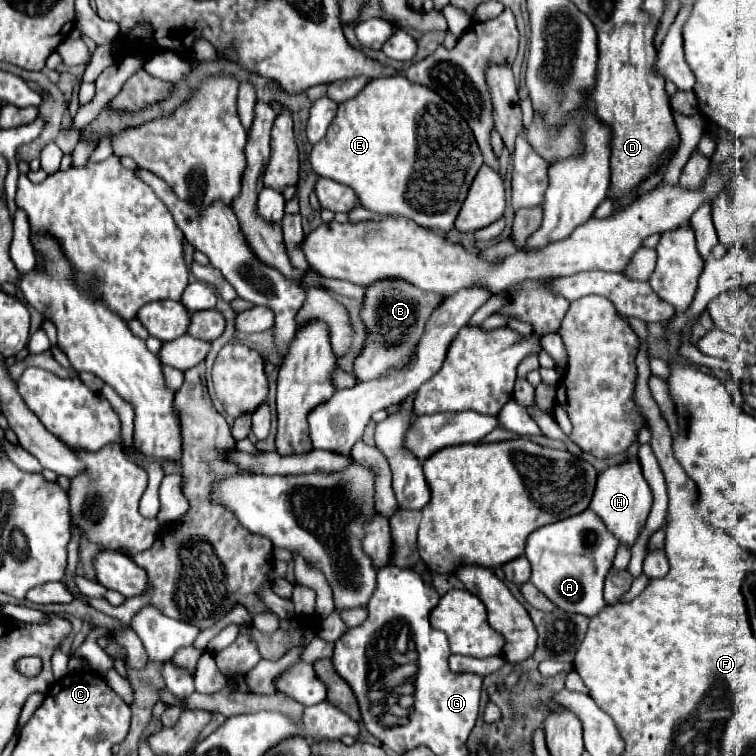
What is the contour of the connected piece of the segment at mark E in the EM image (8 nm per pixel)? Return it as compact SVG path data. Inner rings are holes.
M400 74L378 76L366 84L366 88L342 102L338 114L328 128L322 142L314 144L310 154L310 164L318 176L342 182L360 198L360 204L382 216L404 216L414 220L418 226L430 228L434 232L448 232L466 200L470 184L482 166L482 154L474 140L468 122L462 118L460 126L458 110L444 102L434 90L414 84Z

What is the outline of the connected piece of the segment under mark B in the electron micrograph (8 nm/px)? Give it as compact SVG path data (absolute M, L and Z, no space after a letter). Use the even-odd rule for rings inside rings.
M384 278L382 282L372 282L364 290L366 298L360 306L360 318L368 330L368 338L362 352L354 360L354 376L358 382L382 378L390 370L402 368L414 354L430 314L442 304L438 294L426 294L400 278Z

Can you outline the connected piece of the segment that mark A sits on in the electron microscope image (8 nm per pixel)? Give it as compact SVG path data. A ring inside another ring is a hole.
M590 508L578 516L542 526L526 542L526 558L532 564L530 582L558 608L592 618L606 606L602 598L604 578L614 562L618 544L614 534L606 530L604 522Z

